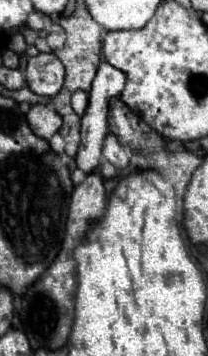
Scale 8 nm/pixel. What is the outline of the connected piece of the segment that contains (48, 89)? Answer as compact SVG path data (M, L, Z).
M39 53L29 59L25 79L27 87L43 97L53 97L61 91L65 69L53 53Z

